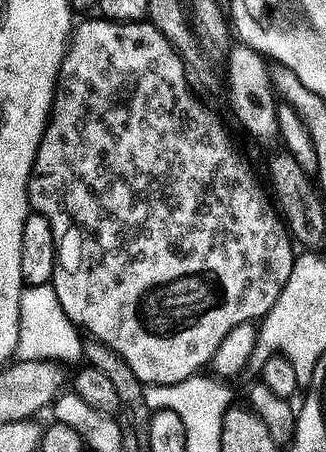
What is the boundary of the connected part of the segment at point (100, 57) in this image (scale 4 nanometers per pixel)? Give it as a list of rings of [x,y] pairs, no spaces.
[[[96,18],[96,20],[87,20],[87,21],[85,21],[85,22],[84,22],[84,24],[83,24],[83,25],[81,25],[81,26],[80,26],[80,28],[79,28],[79,25],[78,25],[78,27],[76,27],[76,28],[75,28],[75,29],[74,29],[74,31],[72,31],[72,33],[71,33],[71,42],[70,42],[70,44],[68,44],[68,46],[67,46],[67,53],[66,53],[66,54],[65,54],[65,58],[64,58],[64,59],[63,59],[63,65],[62,65],[62,66],[61,66],[61,70],[60,70],[60,71],[59,71],[59,81],[58,81],[58,82],[57,82],[57,86],[56,86],[56,87],[55,87],[55,104],[54,104],[54,106],[52,106],[52,108],[51,108],[51,118],[50,118],[50,119],[52,119],[52,120],[53,120],[53,121],[55,121],[55,124],[52,124],[52,123],[51,123],[51,121],[50,121],[50,120],[48,120],[48,121],[47,121],[47,129],[46,129],[46,130],[45,130],[45,134],[44,134],[44,135],[43,135],[43,141],[42,141],[42,142],[41,142],[41,146],[40,146],[40,147],[39,147],[39,149],[38,149],[38,150],[37,150],[37,158],[36,158],[36,159],[35,159],[35,165],[34,165],[34,166],[33,166],[33,174],[32,174],[32,175],[31,175],[31,181],[30,181],[30,182],[29,182],[29,186],[28,186],[28,187],[27,187],[27,192],[28,192],[28,193],[29,193],[29,194],[30,194],[30,196],[31,196],[31,206],[32,206],[32,209],[34,209],[34,211],[35,211],[35,212],[36,212],[36,213],[39,213],[39,214],[40,214],[40,215],[42,215],[42,216],[44,216],[44,218],[46,218],[46,219],[47,219],[47,220],[48,220],[48,222],[49,222],[49,226],[51,226],[51,228],[52,228],[52,232],[53,232],[53,238],[54,238],[54,241],[55,241],[55,242],[56,242],[56,268],[55,268],[55,276],[54,276],[54,281],[53,281],[53,285],[54,285],[54,288],[55,288],[55,290],[56,290],[56,294],[57,294],[57,298],[58,298],[58,299],[59,299],[59,300],[60,300],[60,304],[61,304],[61,306],[62,306],[62,307],[63,307],[63,308],[64,308],[64,312],[65,312],[65,314],[66,314],[66,315],[67,315],[67,316],[68,316],[68,318],[69,318],[69,319],[70,319],[70,320],[71,320],[71,321],[72,321],[72,323],[74,323],[74,324],[75,324],[75,326],[76,326],[76,328],[78,328],[78,329],[79,329],[79,330],[82,330],[82,331],[83,331],[83,332],[84,332],[84,333],[86,333],[86,335],[87,335],[87,336],[88,336],[88,337],[90,337],[90,339],[93,339],[93,340],[99,340],[99,341],[100,341],[100,342],[101,342],[101,343],[103,343],[103,344],[104,344],[104,345],[105,345],[105,346],[109,346],[109,347],[110,347],[110,348],[112,348],[112,350],[114,350],[114,352],[116,352],[116,353],[117,353],[117,354],[121,354],[121,358],[125,358],[125,362],[129,362],[129,366],[130,366],[130,367],[131,367],[131,368],[132,368],[132,370],[133,370],[133,374],[137,374],[137,378],[138,378],[138,379],[139,379],[139,380],[140,380],[140,382],[142,382],[142,383],[143,383],[143,385],[144,385],[144,386],[148,386],[148,385],[156,385],[156,384],[160,384],[160,385],[161,385],[161,386],[173,386],[173,385],[174,385],[174,384],[175,384],[175,383],[181,383],[181,382],[185,382],[185,380],[186,380],[186,379],[191,379],[191,378],[193,378],[193,377],[194,377],[194,376],[197,376],[197,375],[200,375],[200,373],[202,373],[202,372],[203,372],[203,371],[204,371],[204,369],[205,369],[205,368],[203,368],[203,367],[205,367],[205,366],[206,366],[206,364],[207,364],[207,367],[208,367],[208,365],[210,365],[210,364],[211,364],[211,363],[212,363],[212,361],[214,361],[214,359],[215,359],[215,355],[216,355],[216,354],[217,354],[217,350],[221,350],[221,342],[225,342],[225,338],[229,338],[229,334],[233,334],[233,330],[237,330],[237,326],[241,326],[241,325],[242,325],[242,324],[255,324],[255,323],[256,323],[256,322],[259,322],[259,321],[262,321],[262,320],[263,320],[263,319],[264,319],[264,318],[266,318],[266,317],[267,317],[267,315],[268,315],[268,314],[269,314],[269,313],[271,313],[271,311],[272,311],[272,310],[273,310],[273,306],[274,306],[274,305],[275,305],[275,303],[276,303],[276,302],[277,302],[277,298],[281,298],[281,294],[282,294],[282,293],[283,293],[283,291],[284,291],[284,290],[285,290],[285,286],[286,286],[286,285],[287,285],[287,279],[288,279],[288,278],[289,278],[289,274],[293,274],[293,266],[294,266],[294,265],[295,265],[295,261],[296,261],[296,259],[297,259],[297,251],[296,251],[296,252],[295,252],[295,248],[294,248],[294,246],[293,246],[293,245],[291,245],[291,236],[290,236],[290,234],[289,234],[289,233],[287,233],[287,230],[289,230],[289,228],[288,228],[288,225],[287,225],[287,224],[286,224],[286,223],[284,223],[284,221],[283,221],[283,220],[282,220],[282,219],[281,219],[281,216],[280,216],[280,213],[279,213],[279,212],[278,212],[278,211],[276,211],[276,209],[275,209],[275,208],[274,208],[274,207],[273,207],[273,204],[272,204],[272,201],[271,201],[271,200],[270,200],[270,199],[269,199],[269,196],[268,196],[268,200],[269,200],[269,201],[267,201],[267,196],[266,196],[266,194],[265,194],[265,193],[263,193],[263,188],[262,188],[262,186],[261,186],[261,185],[259,185],[259,180],[258,180],[258,178],[257,178],[257,177],[255,177],[255,176],[254,176],[254,174],[253,174],[253,173],[251,173],[251,172],[250,172],[250,170],[249,170],[249,169],[247,169],[247,164],[246,164],[246,162],[245,162],[245,161],[243,161],[243,156],[242,156],[242,154],[241,154],[241,153],[239,153],[239,152],[238,152],[238,150],[237,150],[237,149],[235,149],[235,144],[234,144],[234,142],[233,142],[233,141],[231,141],[231,136],[230,136],[230,134],[229,134],[229,133],[227,133],[227,128],[226,128],[226,126],[225,126],[225,125],[223,125],[223,124],[222,124],[222,122],[221,122],[221,121],[219,121],[219,120],[218,120],[218,118],[217,118],[217,117],[215,117],[215,116],[214,116],[214,114],[213,114],[213,113],[211,113],[211,112],[206,112],[206,110],[205,110],[205,109],[203,109],[203,104],[202,104],[202,102],[201,102],[201,101],[199,101],[199,100],[198,100],[198,98],[197,98],[197,97],[195,97],[195,96],[194,96],[194,94],[195,94],[195,95],[196,95],[196,93],[195,93],[195,92],[194,92],[194,91],[193,91],[193,84],[192,84],[192,81],[191,81],[191,80],[190,80],[190,79],[189,79],[189,73],[188,73],[188,70],[187,70],[187,68],[186,68],[186,67],[185,67],[185,66],[184,66],[184,64],[183,64],[183,60],[182,60],[182,58],[181,58],[181,57],[180,57],[180,56],[178,56],[178,54],[176,54],[176,53],[175,53],[175,48],[174,48],[174,46],[173,46],[173,45],[171,45],[171,44],[170,44],[170,42],[169,42],[169,41],[168,41],[168,40],[167,40],[167,39],[166,39],[166,38],[165,38],[165,34],[161,34],[161,33],[160,33],[160,32],[158,32],[158,30],[157,30],[157,29],[156,29],[156,28],[155,28],[155,25],[154,25],[154,24],[152,24],[152,23],[150,23],[150,22],[140,22],[140,23],[138,23],[138,24],[116,24],[116,23],[115,23],[115,21],[114,21],[114,20],[104,20],[104,19],[102,19],[102,18]]]

